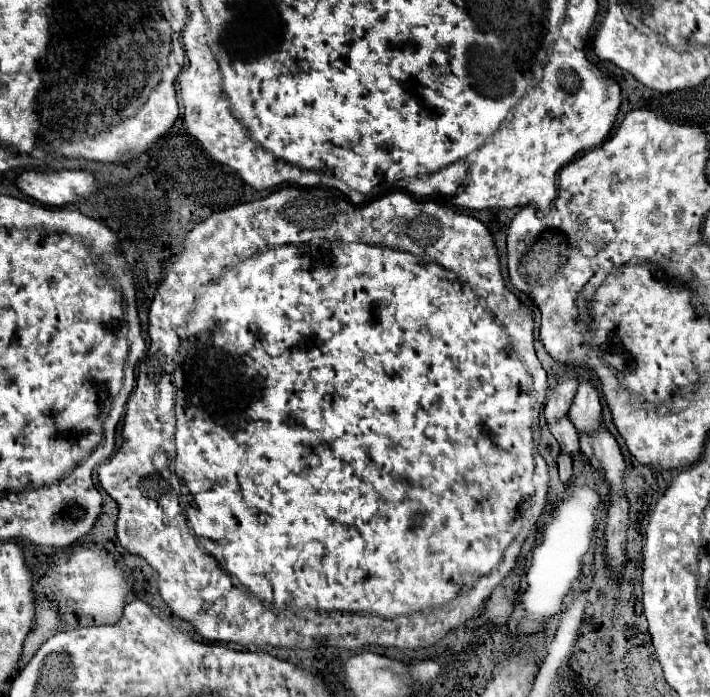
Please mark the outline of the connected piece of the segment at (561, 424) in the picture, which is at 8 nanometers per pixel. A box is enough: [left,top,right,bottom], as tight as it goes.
[550,418,580,456]

